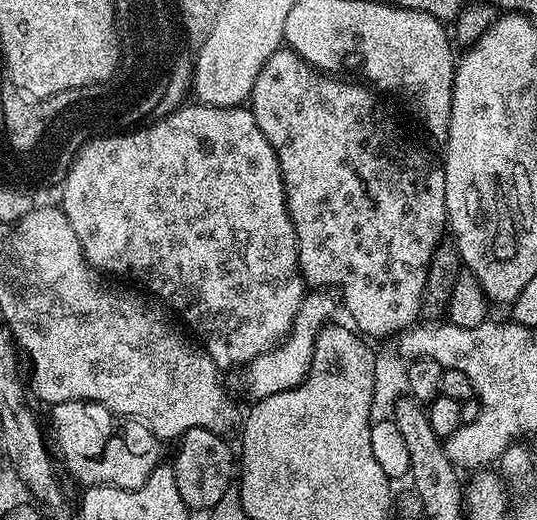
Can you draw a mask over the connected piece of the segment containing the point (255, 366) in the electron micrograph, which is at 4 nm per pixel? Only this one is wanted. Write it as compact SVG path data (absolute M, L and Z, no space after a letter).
M311 290L302 301L302 310L296 317L294 330L271 351L265 351L264 354L249 360L247 367L250 368L246 371L246 391L251 395L251 400L257 401L298 387L309 375L310 363L314 359L314 342L323 327L331 322L330 314L334 311L334 303L326 295L329 294L325 290Z

